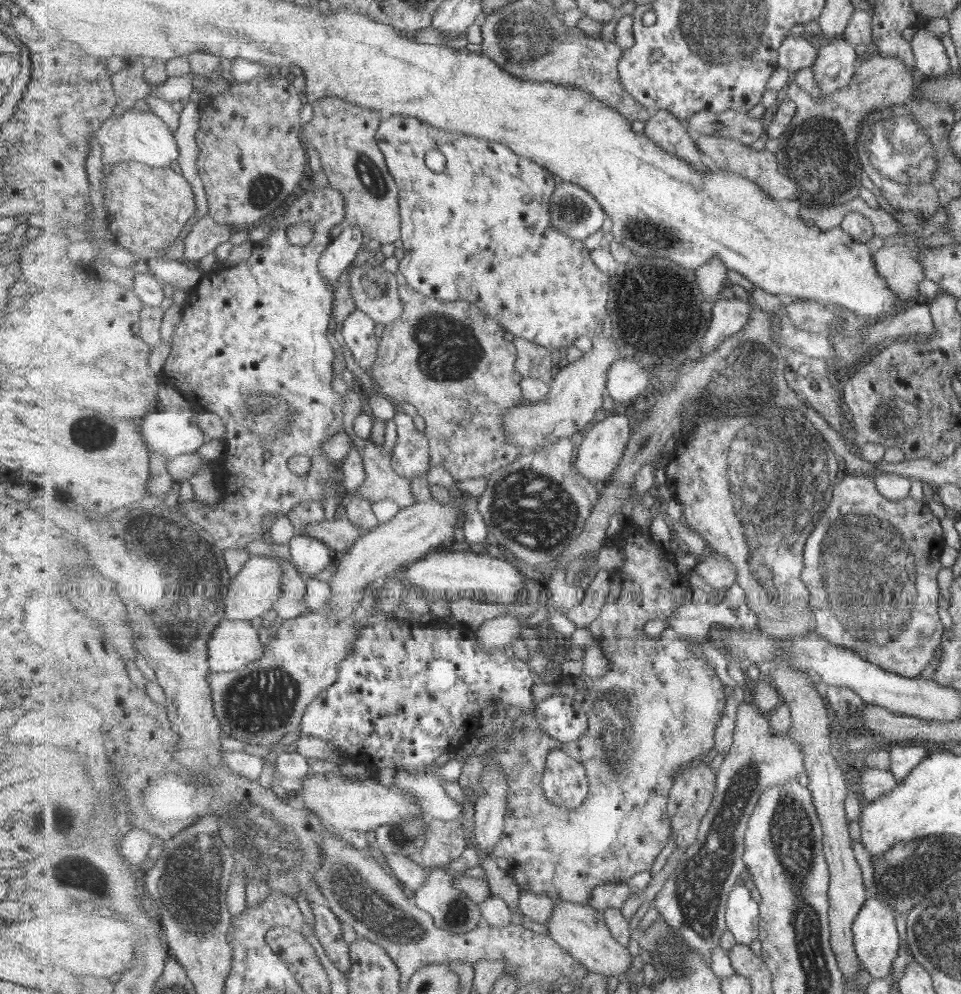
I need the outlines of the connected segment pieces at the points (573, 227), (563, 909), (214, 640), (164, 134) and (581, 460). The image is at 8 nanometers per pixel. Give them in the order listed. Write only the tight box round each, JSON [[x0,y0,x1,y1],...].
[[550,181,609,241],[548,901,631,976],[209,618,264,672],[94,106,179,167],[575,412,631,483]]

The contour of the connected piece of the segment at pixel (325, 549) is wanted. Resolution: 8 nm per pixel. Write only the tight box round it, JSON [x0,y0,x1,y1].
[288,534,335,580]

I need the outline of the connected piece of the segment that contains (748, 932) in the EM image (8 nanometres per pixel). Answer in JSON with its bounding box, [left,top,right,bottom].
[726,885,761,945]

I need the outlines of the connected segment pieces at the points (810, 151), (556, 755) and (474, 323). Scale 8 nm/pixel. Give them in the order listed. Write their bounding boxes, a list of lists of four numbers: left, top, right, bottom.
[[776,54,918,209],[541,749,589,808],[370,296,525,481]]

